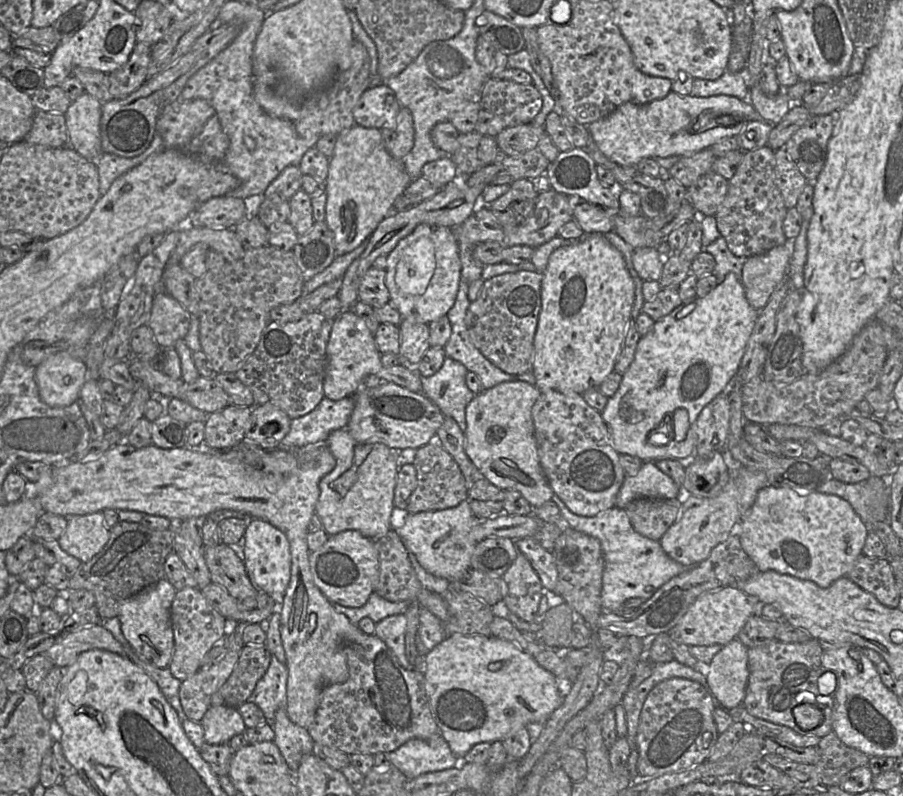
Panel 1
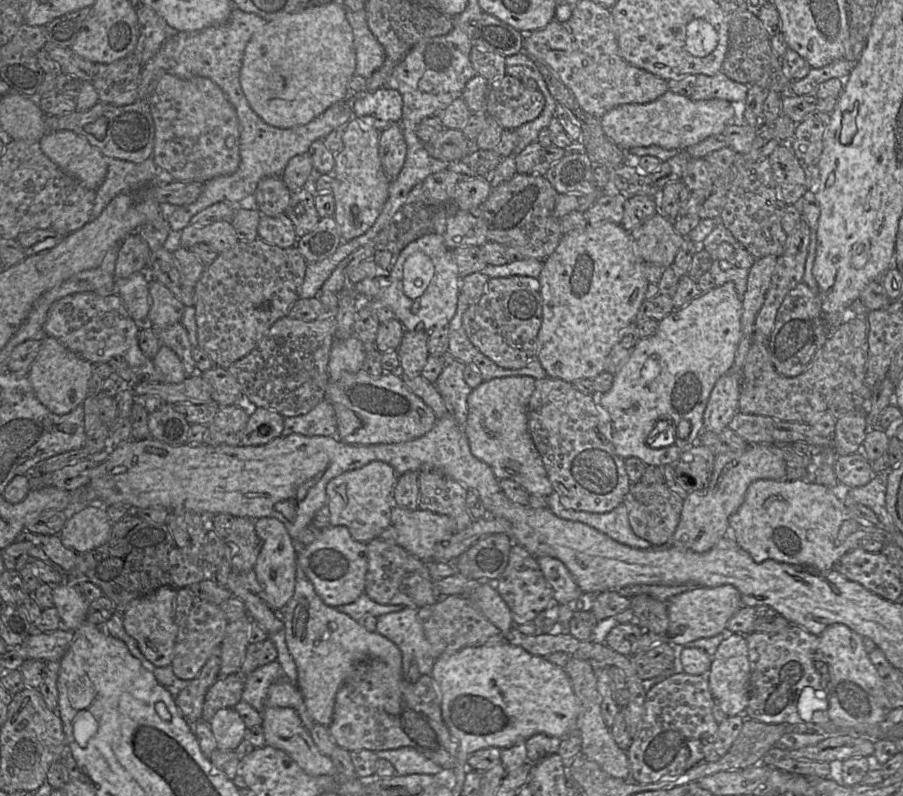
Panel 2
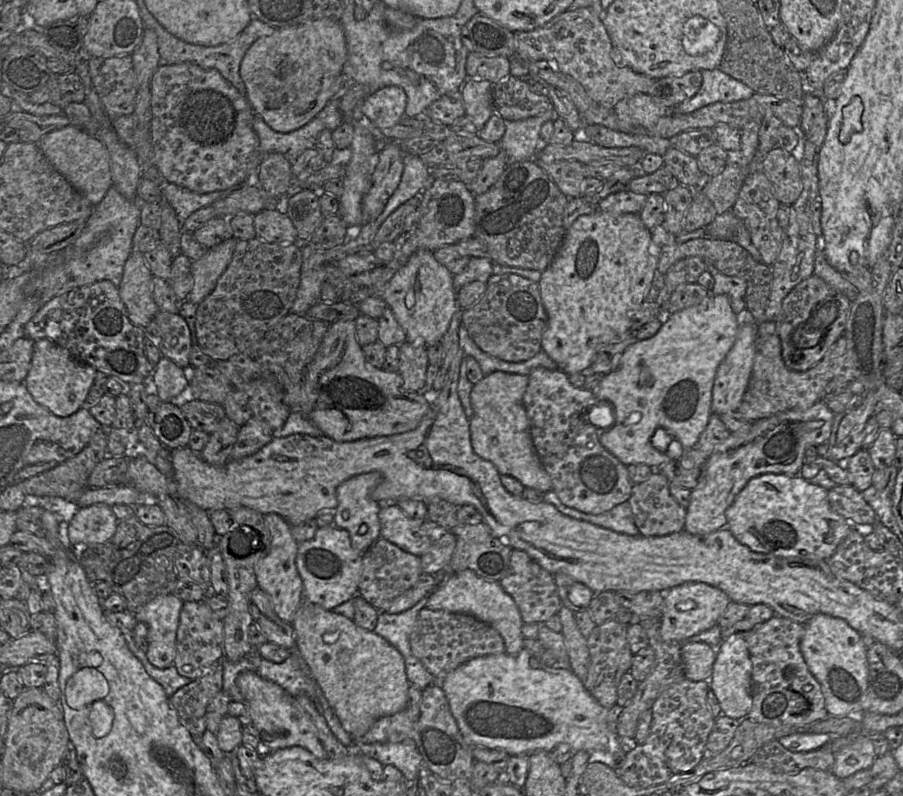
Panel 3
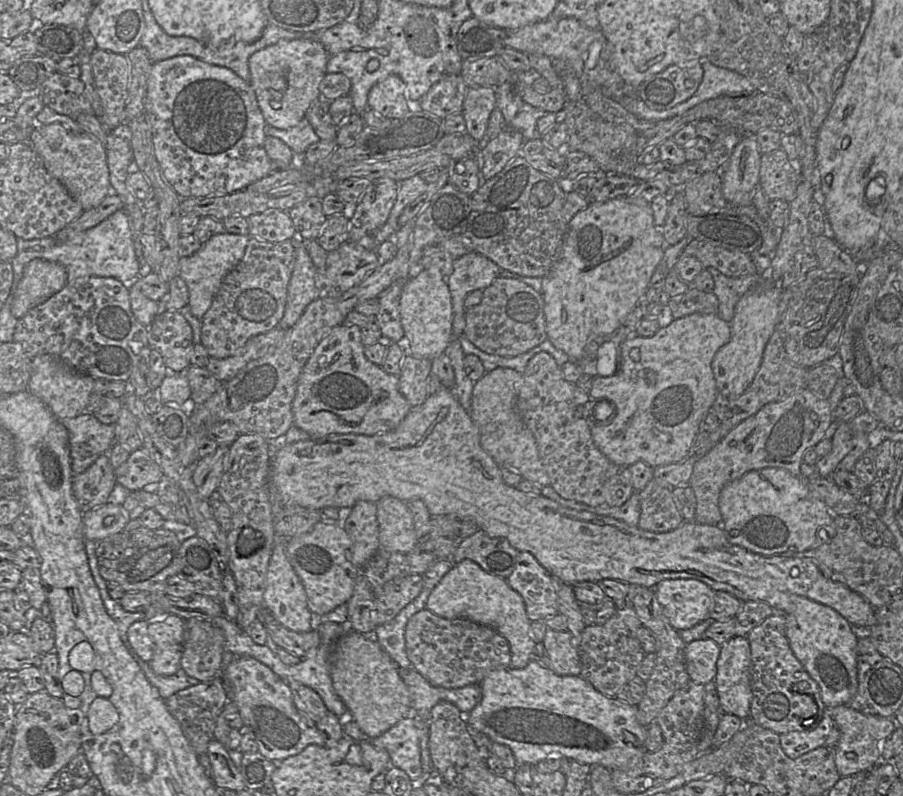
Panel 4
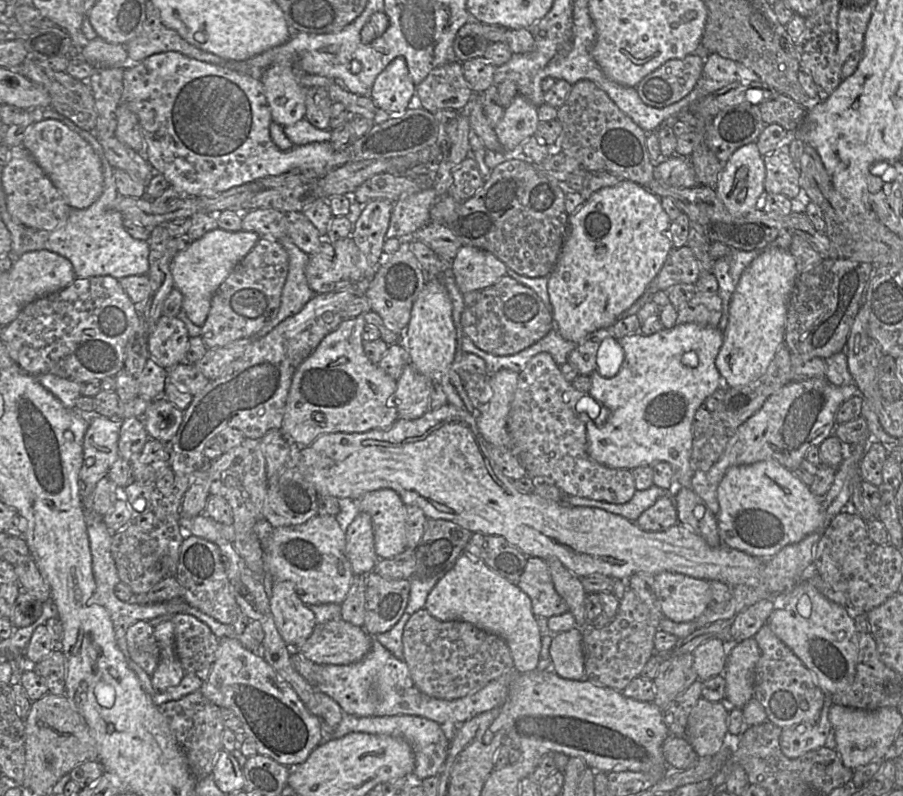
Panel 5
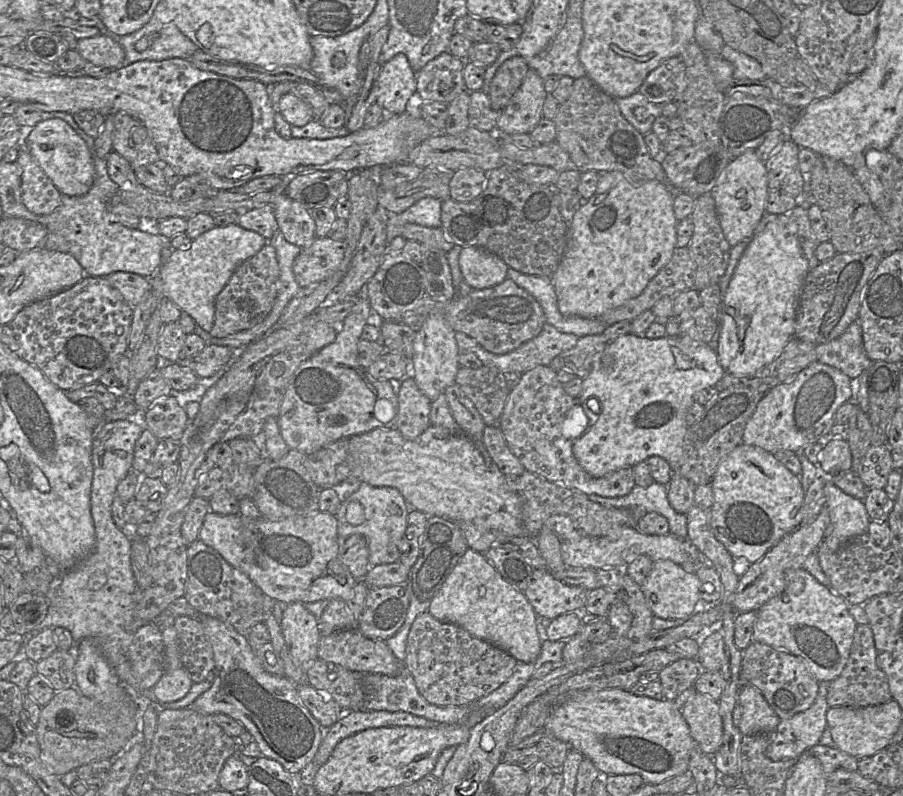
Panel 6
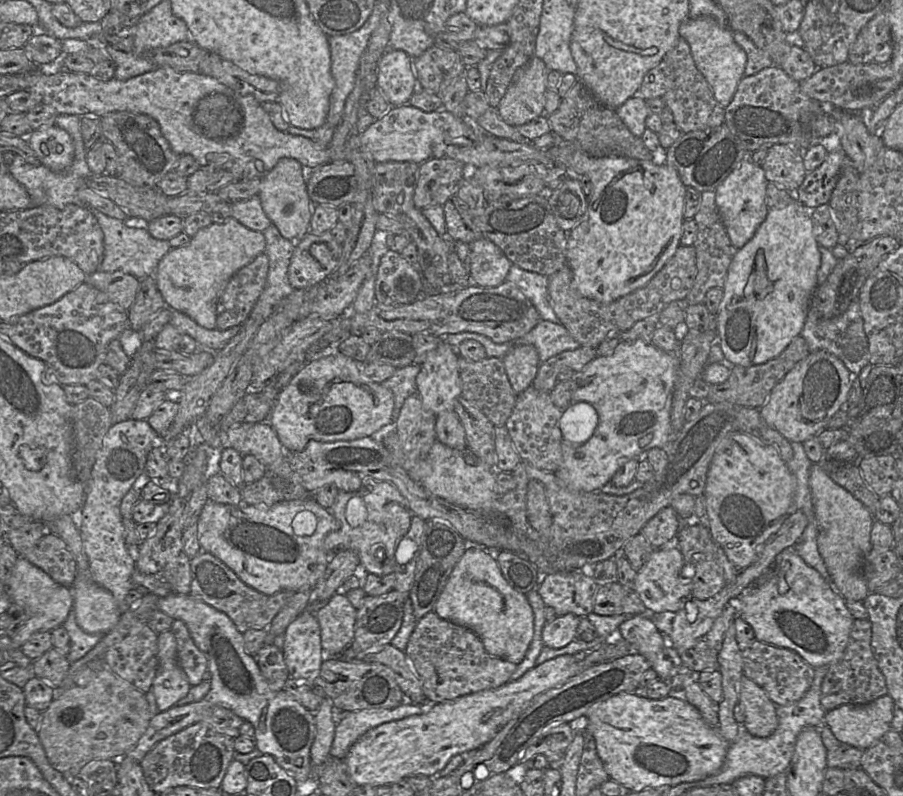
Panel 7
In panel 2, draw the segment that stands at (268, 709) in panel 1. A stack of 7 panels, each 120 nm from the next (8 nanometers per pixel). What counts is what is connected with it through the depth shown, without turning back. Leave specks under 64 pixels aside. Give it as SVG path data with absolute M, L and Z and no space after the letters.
M278 660L258 667L246 677L241 701L262 712L266 706L270 685L281 679L285 679L284 671Z

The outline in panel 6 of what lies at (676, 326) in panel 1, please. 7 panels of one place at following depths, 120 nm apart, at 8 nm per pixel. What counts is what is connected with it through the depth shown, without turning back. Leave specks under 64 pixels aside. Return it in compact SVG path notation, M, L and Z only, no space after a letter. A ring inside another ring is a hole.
M628 333L609 342L602 355L594 357L592 369L583 379L582 391L577 399L581 405L586 404L590 397L595 397L601 404L598 420L588 426L582 436L574 441L573 453L581 467L594 477L602 477L621 468L634 467L651 456L660 456L670 465L671 478L667 485L668 501L678 512L687 514L694 505L695 486L680 474L684 463L684 438L688 430L686 417L694 402L696 392L715 387L726 371L720 365L717 352L708 343L691 339L687 335L664 336L649 339L645 336ZM677 347L692 361L690 369L680 369L676 365L676 357L672 348Z

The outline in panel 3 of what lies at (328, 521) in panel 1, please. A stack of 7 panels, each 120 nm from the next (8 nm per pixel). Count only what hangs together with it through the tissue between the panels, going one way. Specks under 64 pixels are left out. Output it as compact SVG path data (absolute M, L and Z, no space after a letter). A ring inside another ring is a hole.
M372 471L353 476L342 482L336 490L338 506L335 512L333 524L336 527L346 529L351 538L353 549L359 554L363 554L381 537L381 523L379 512L381 504L372 498L372 492L382 482L382 474L378 471ZM342 512L350 512L348 519L342 517ZM361 524L367 524L368 530L365 534L359 533Z

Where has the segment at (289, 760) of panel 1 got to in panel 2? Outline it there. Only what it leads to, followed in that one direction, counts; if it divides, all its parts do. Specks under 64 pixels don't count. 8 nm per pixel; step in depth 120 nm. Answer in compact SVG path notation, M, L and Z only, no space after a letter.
M287 679L278 680L270 685L266 706L294 709L308 731L315 723L307 711L300 690L295 683Z

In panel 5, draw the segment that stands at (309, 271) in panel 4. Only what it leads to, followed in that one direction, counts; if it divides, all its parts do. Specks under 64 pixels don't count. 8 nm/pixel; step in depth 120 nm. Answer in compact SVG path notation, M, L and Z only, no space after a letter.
M289 236L282 237L278 241L289 256L288 274L282 289L280 307L277 315L266 326L255 336L248 338L265 336L282 321L297 314L316 295L309 287L305 274L310 255L297 247Z

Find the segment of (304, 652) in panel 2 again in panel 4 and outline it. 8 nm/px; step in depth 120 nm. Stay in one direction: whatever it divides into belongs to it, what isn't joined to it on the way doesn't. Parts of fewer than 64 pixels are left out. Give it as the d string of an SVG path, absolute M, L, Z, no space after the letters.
M348 630L338 640L331 679L335 692L347 708L348 717L370 737L378 737L403 718L412 716L409 691L399 674L399 667L373 634Z

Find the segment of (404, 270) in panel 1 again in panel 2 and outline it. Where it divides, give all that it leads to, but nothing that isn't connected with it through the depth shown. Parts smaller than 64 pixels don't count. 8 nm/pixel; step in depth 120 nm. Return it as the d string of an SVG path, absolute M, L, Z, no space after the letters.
M423 252L411 254L403 266L404 294L410 299L420 297L434 276L434 265Z

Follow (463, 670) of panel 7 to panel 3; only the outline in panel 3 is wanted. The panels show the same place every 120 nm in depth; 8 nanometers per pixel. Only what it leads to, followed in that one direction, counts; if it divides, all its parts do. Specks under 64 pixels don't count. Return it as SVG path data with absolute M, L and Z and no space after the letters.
M427 607L422 608L418 615L410 635L410 645L413 654L436 679L442 679L473 658L506 653L503 637L491 625L469 614Z

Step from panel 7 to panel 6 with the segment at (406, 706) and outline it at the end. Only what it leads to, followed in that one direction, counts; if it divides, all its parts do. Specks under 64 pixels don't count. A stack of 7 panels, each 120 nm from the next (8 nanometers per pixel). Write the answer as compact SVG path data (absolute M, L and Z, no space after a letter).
M347 711L331 727L325 730L323 740L312 759L312 763L316 766L317 771L328 760L341 740L369 728L395 726L427 728L435 725L437 724L427 718L402 711Z

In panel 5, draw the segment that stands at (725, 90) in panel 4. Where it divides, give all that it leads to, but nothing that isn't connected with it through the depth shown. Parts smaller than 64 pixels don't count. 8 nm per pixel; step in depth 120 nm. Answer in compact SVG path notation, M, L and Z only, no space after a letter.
M709 54L696 86L689 95L678 101L679 110L734 82L749 85L759 81L759 76L745 65L718 54Z

